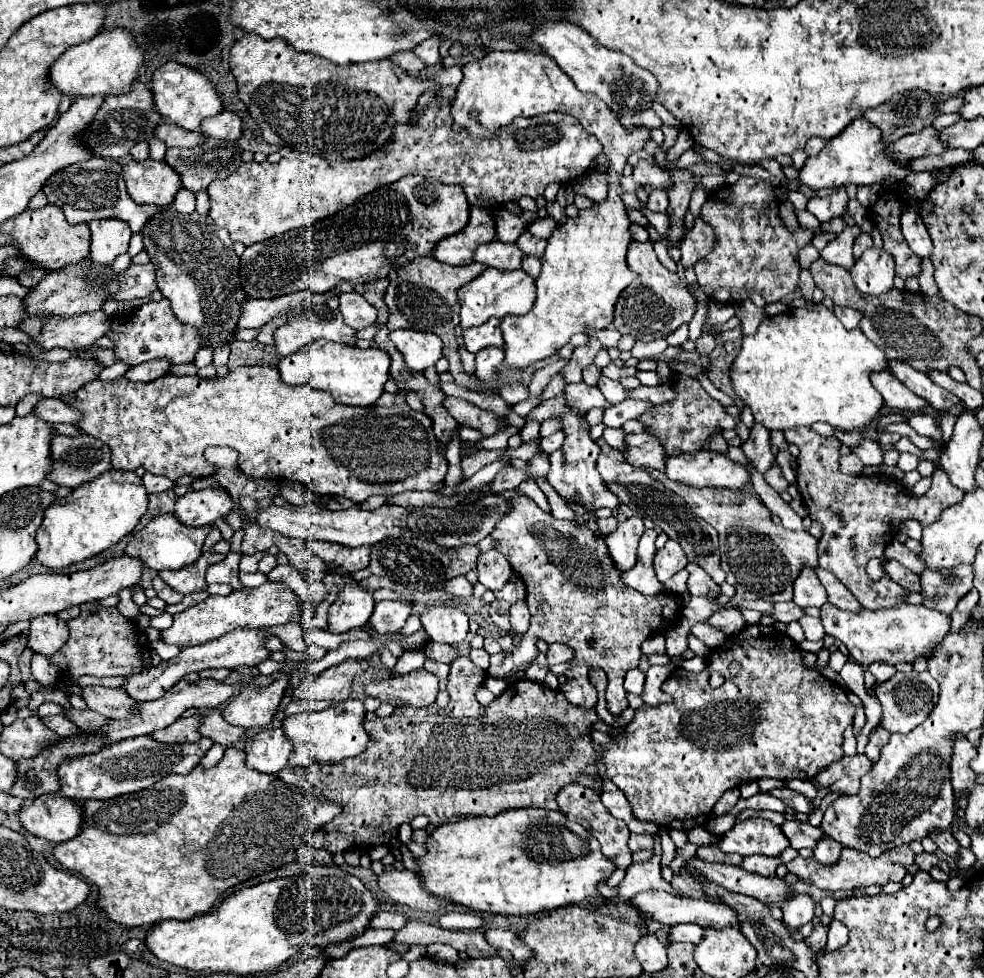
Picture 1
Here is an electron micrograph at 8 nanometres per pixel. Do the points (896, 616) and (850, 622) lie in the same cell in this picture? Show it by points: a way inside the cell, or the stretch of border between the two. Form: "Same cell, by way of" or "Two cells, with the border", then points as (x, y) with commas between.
Same cell, by way of (873, 621)

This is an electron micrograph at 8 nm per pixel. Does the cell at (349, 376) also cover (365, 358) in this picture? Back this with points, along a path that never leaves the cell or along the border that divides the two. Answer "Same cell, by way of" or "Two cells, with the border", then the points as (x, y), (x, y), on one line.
Same cell, by way of (360, 370)

